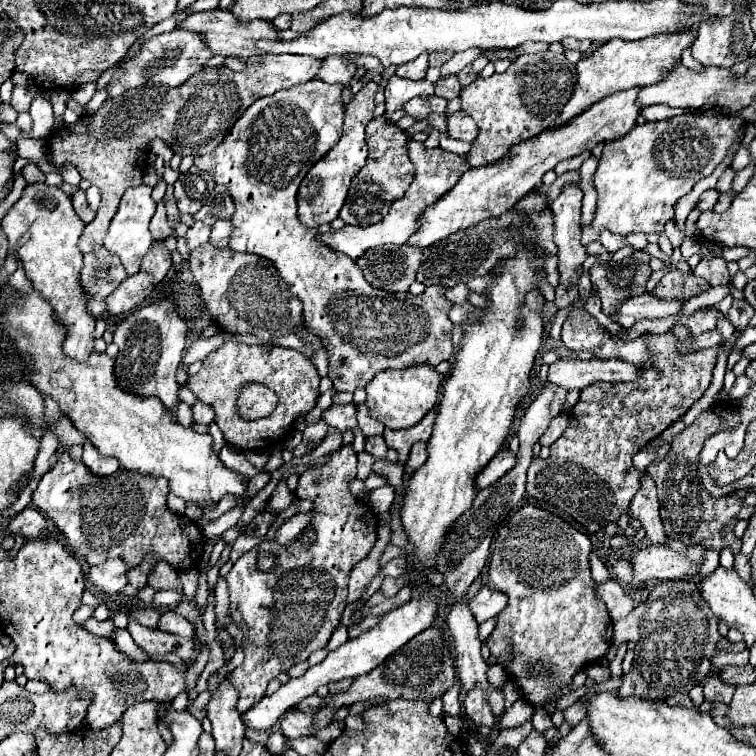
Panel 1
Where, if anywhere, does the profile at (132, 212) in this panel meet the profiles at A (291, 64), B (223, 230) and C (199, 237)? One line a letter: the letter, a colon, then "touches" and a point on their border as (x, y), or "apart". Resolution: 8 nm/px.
A: touches (117, 210)
B: apart
C: apart

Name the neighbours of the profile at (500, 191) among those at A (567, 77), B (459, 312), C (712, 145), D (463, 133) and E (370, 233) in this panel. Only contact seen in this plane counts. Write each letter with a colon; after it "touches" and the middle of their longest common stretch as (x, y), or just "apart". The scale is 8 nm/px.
A: touches (510, 149)
B: apart
C: touches (621, 136)
D: apart
E: touches (433, 204)

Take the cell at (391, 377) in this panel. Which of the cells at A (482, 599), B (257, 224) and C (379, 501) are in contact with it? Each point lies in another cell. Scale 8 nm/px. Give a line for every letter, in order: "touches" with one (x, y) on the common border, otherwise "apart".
A: apart
B: touches (398, 369)
C: apart

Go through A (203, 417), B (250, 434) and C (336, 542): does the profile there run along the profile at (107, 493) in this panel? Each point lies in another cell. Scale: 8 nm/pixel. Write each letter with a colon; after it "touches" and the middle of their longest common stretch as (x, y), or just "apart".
A: apart
B: apart
C: apart

